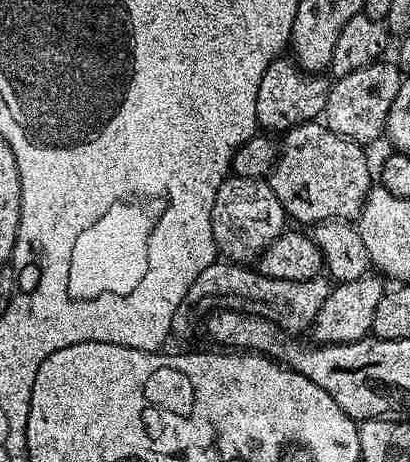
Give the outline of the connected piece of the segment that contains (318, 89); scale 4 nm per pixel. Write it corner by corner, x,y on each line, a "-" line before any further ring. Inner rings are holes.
288,57
275,59
267,68
267,72
263,72
263,80
259,80
259,96
255,100
258,127
265,132
284,132
304,122
320,119
325,112
331,85
330,79
326,78
321,74
305,73

